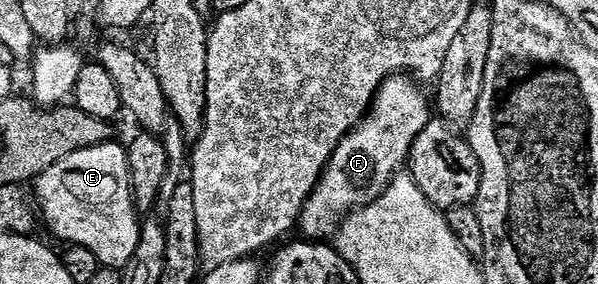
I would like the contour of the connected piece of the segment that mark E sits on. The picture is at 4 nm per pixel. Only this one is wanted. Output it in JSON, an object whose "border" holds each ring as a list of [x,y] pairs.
{"border":[[[120,141],[104,142],[95,148],[83,148],[83,152],[71,152],[67,160],[59,160],[41,177],[36,179],[35,201],[40,217],[61,244],[91,248],[102,266],[123,268],[135,256],[141,239],[141,223],[137,205],[133,203],[133,189],[129,179],[129,155]]]}

